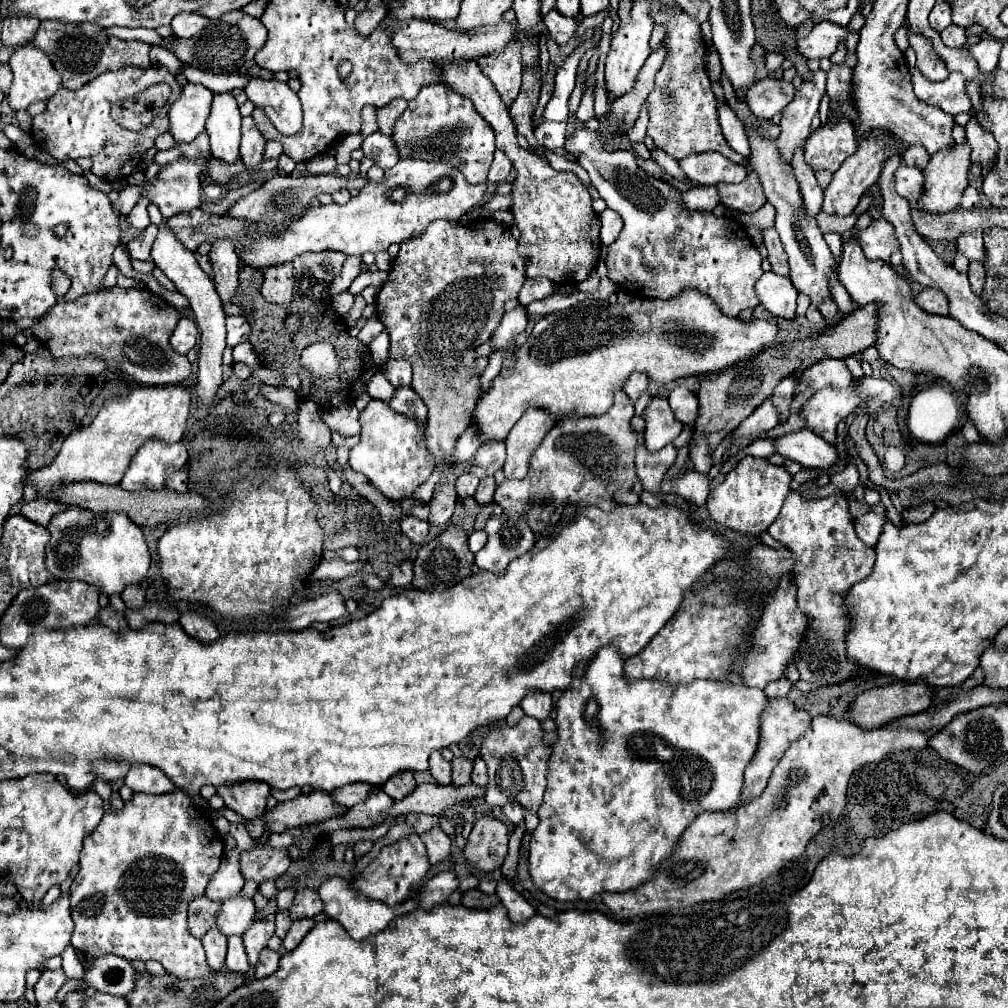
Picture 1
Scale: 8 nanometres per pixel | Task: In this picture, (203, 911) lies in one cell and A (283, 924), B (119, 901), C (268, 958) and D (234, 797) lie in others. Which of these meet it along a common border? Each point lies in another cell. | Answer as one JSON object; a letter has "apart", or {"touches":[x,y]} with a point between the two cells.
{"A":"apart","B":{"touches":[187,917]},"C":"apart","D":"apart"}

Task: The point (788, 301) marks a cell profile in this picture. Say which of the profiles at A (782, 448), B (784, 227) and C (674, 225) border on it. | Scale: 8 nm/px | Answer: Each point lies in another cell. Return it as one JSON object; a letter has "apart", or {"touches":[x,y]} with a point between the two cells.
{"A":"apart","B":{"touches":[793,284]},"C":{"touches":[755,290]}}

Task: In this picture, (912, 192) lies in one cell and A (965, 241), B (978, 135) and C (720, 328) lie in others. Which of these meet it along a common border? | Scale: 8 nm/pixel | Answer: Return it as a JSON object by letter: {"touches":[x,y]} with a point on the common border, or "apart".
{"A":"apart","B":"apart","C":"apart"}

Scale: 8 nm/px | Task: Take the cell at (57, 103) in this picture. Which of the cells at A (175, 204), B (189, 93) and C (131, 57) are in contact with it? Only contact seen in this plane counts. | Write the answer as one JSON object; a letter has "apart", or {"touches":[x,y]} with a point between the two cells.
{"A":{"touches":[132,173]},"B":{"touches":[169,108]},"C":{"touches":[103,72]}}

